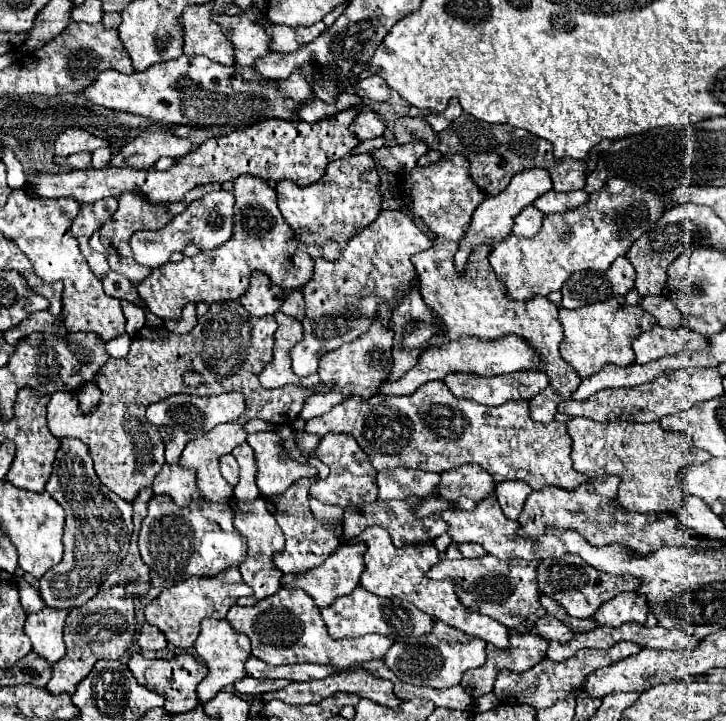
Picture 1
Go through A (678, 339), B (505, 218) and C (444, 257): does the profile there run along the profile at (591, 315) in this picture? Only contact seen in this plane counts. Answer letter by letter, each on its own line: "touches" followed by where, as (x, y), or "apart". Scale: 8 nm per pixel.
A: touches (636, 335)
B: apart
C: touches (559, 344)

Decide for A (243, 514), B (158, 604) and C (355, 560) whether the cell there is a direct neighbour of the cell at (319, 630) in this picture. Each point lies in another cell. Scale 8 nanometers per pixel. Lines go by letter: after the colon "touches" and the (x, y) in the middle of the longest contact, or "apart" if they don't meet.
A: touches (260, 599)
B: touches (229, 608)
C: touches (305, 593)

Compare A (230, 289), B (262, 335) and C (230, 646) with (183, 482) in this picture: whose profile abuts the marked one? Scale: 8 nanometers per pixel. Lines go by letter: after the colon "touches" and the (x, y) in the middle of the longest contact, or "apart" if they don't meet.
A: apart
B: touches (194, 476)
C: apart

